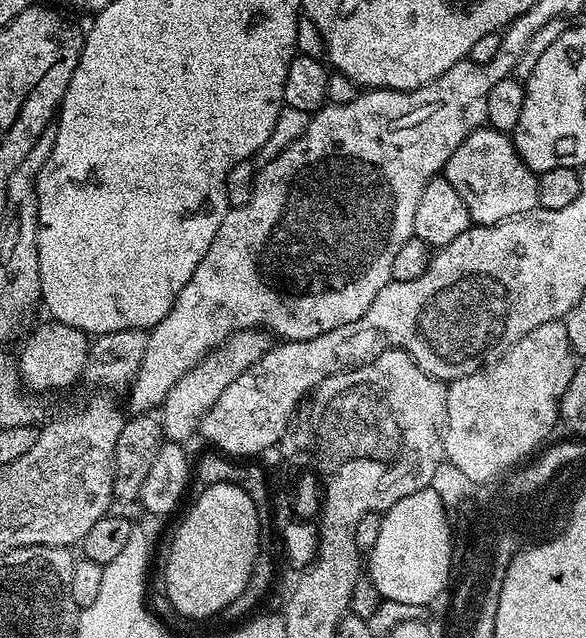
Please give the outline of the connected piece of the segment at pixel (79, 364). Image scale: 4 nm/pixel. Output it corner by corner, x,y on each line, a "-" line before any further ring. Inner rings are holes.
57,322
49,323
42,325
39,323
25,337
27,340
22,348
22,356
17,357
23,385
34,394
50,392
53,388
66,388
69,384
76,383
81,376
83,379
92,360
92,340
87,333
80,331
76,326

